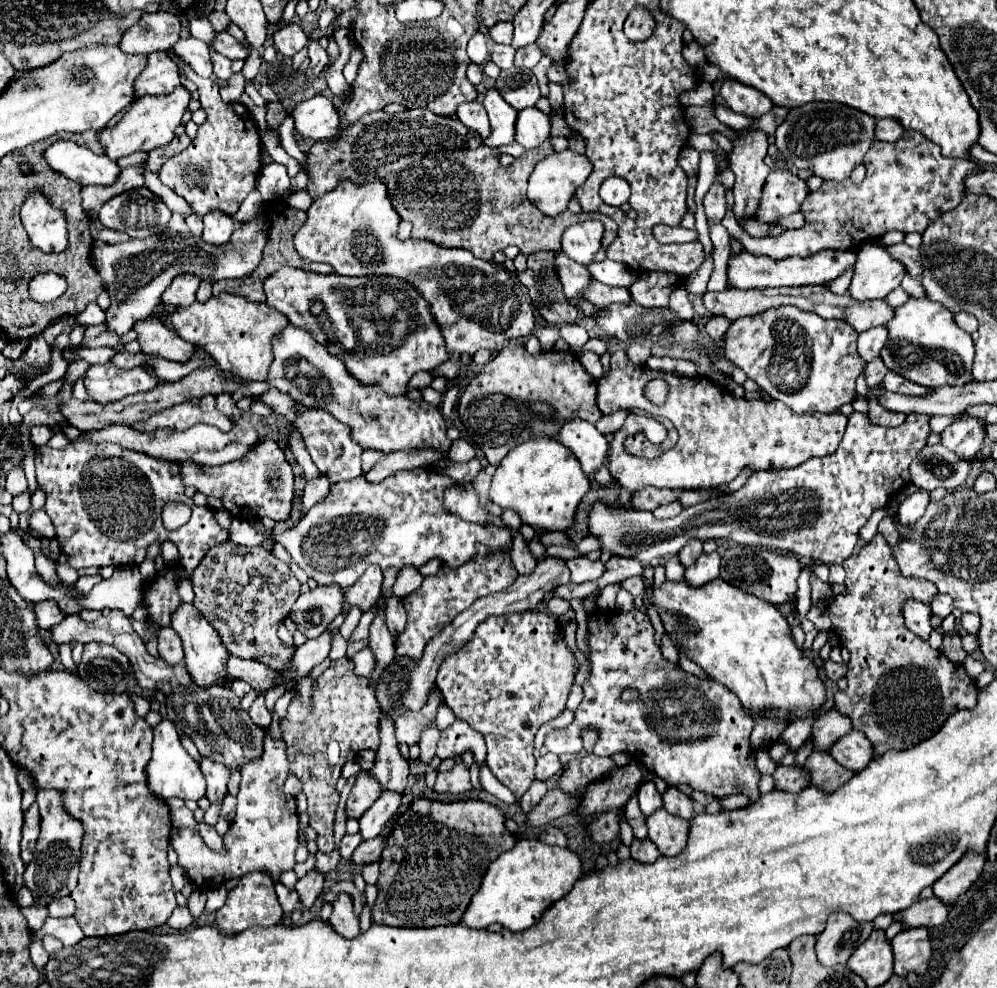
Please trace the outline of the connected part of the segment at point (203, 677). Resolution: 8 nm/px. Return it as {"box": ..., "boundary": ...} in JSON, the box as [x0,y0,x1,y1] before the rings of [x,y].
{"box":[173,604,229,688],"boundary":[[[181,604],[181,608],[177,610],[177,616],[173,616],[173,628],[183,642],[185,666],[187,666],[193,682],[199,688],[223,686],[229,680],[227,662],[225,662],[225,660],[229,660],[229,652],[227,652],[223,640],[219,638],[219,632],[205,620],[205,616],[201,616],[197,612],[197,608],[193,604]]]}

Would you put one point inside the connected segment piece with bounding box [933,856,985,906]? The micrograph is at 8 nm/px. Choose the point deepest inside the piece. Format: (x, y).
(958, 880)

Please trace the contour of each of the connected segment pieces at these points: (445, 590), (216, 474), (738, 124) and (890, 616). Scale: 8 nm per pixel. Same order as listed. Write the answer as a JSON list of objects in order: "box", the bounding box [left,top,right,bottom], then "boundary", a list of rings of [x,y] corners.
[{"box":[395,544,519,660],"boundary":[[[475,544],[475,548],[477,548],[477,558],[457,568],[441,564],[435,576],[425,576],[421,586],[403,598],[403,606],[407,610],[407,624],[403,634],[399,634],[395,640],[397,656],[409,656],[413,660],[421,660],[427,642],[433,636],[437,636],[447,624],[451,624],[457,614],[467,610],[477,598],[493,592],[501,592],[517,580],[519,572],[515,570],[509,554],[511,546],[505,550],[501,548],[489,550],[485,544]]]},{"box":[179,436,295,522],"boundary":[[[273,436],[261,438],[241,460],[218,467],[189,464],[189,462],[179,462],[179,466],[185,486],[193,486],[197,492],[203,492],[205,496],[219,498],[223,502],[223,508],[229,510],[231,516],[235,518],[269,516],[275,522],[287,522],[291,516],[291,504],[295,496],[293,470]]]},{"box":[715,106,753,130],"boundary":[[[715,106],[715,116],[717,116],[725,126],[729,126],[729,128],[733,128],[733,130],[747,128],[747,126],[753,122],[751,118],[747,118],[747,116],[743,116],[743,114],[737,114],[737,112],[733,112],[731,108],[723,108],[723,106]]]},{"box":[829,534,977,756],"boundary":[[[875,534],[871,542],[845,560],[845,572],[847,590],[835,596],[835,600],[829,604],[833,632],[851,654],[847,672],[849,684],[845,690],[835,694],[835,710],[843,716],[849,716],[853,728],[869,736],[877,756],[885,754],[887,750],[907,750],[925,738],[931,738],[959,708],[973,708],[973,704],[977,704],[975,682],[967,676],[963,664],[953,664],[943,652],[933,650],[929,642],[921,640],[917,634],[905,628],[903,604],[907,600],[931,604],[937,594],[937,586],[925,578],[905,578],[899,572],[891,548],[881,534]]]}]

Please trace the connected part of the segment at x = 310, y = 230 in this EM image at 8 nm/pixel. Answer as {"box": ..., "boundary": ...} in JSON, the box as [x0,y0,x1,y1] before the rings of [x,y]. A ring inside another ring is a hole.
{"box":[295,178,535,382],"boundary":[[[373,178],[361,184],[355,184],[353,180],[343,180],[337,184],[335,190],[327,192],[325,196],[317,198],[311,208],[307,210],[307,222],[295,236],[295,248],[305,260],[313,262],[325,262],[331,264],[333,270],[341,276],[395,276],[405,282],[409,282],[417,292],[425,298],[435,324],[441,328],[441,336],[445,340],[445,348],[449,352],[449,358],[431,370],[433,376],[443,376],[449,382],[457,382],[461,376],[461,356],[463,354],[475,354],[481,348],[503,348],[509,340],[525,340],[533,334],[535,318],[533,318],[533,304],[529,304],[529,296],[521,292],[521,284],[517,284],[517,278],[509,274],[503,266],[479,260],[471,252],[463,248],[443,248],[431,240],[399,240],[397,228],[399,228],[399,214],[395,212],[387,186],[381,178]],[[453,278],[463,278],[465,286],[459,286],[453,290]]]}

